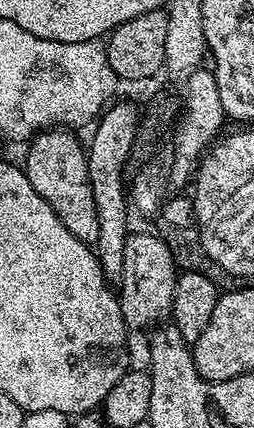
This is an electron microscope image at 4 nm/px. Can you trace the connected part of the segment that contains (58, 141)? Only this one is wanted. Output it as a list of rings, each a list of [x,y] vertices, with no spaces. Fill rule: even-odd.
[[[51,128],[35,134],[25,147],[24,169],[28,184],[32,184],[32,188],[36,188],[36,192],[40,192],[42,199],[50,205],[52,212],[60,216],[60,224],[64,224],[76,240],[94,244],[100,236],[100,216],[92,196],[92,184],[88,180],[86,146],[78,143],[74,134],[77,133],[66,128]]]

